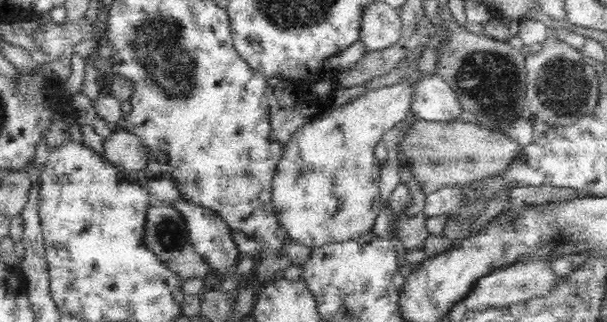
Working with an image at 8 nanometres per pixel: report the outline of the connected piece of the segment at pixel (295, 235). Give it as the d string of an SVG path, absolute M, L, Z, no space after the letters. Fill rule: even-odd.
M443 20L431 43L418 51L419 63L412 63L410 74L402 76L399 83L367 90L350 104L345 104L330 114L323 114L323 117L315 118L304 125L295 132L291 141L286 143L285 155L279 163L279 173L275 177L273 204L283 226L292 239L297 241L299 248L308 250L330 243L349 241L373 229L379 213L385 210L379 189L382 164L376 159L374 150L377 143L382 141L382 135L407 115L407 111L412 107L416 83L425 76L438 73L440 55L453 39L453 29L447 29L445 25L447 21Z

